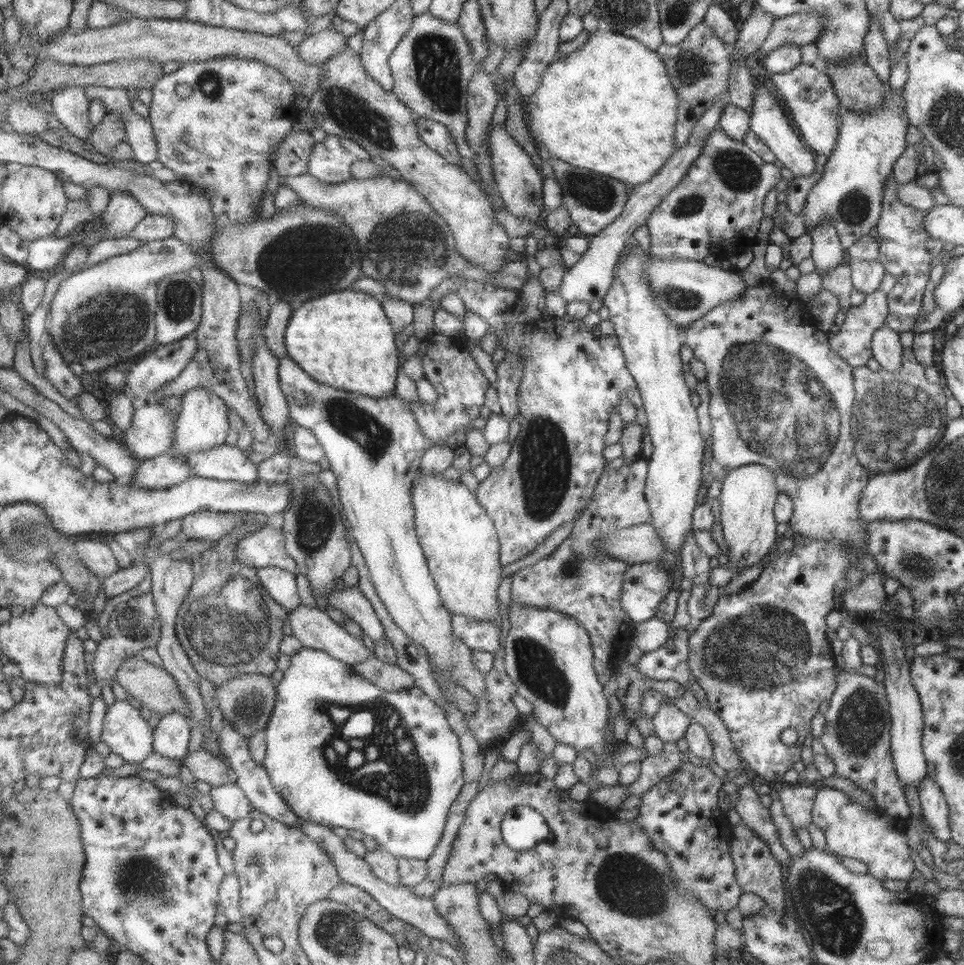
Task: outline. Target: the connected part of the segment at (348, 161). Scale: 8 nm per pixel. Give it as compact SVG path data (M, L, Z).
M328 135L322 143L315 145L310 158L309 173L323 182L339 184L353 177L353 170L351 170L351 167L355 165L355 162L372 160L372 157L371 153L365 150L365 147L361 146L359 142L350 140L349 138Z

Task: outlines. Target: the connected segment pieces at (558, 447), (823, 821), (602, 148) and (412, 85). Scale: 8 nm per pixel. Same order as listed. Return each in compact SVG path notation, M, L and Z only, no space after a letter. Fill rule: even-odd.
M471 279L471 286L469 286L467 284L466 285L458 285L458 290L455 290L455 292L458 292L459 295L461 295L461 298L464 300L465 306L468 309L470 309L471 312L475 312L475 314L479 314L479 316L481 318L485 318L485 320L487 320L487 322L493 327L493 329L495 329L496 336L503 343L505 343L505 347L506 347L507 352L513 353L513 354L522 354L522 368L524 370L523 370L522 382L520 385L519 395L518 395L518 400L519 400L519 405L520 405L520 417L517 419L521 424L521 431L519 432L517 438L512 443L511 455L509 455L509 459L507 459L507 462L504 462L504 464L502 466L494 468L494 470L491 472L491 475L489 476L489 478L487 478L487 480L485 480L483 483L480 484L479 492L477 492L477 494L476 494L479 498L479 502L485 507L485 510L488 511L488 513L492 516L494 522L496 523L496 529L499 534L499 538L500 538L500 542L501 542L501 564L503 564L503 566L507 566L507 564L513 564L513 562L517 562L517 560L521 560L521 558L525 558L525 556L527 556L527 554L531 554L531 552L533 552L533 550L535 550L535 548L537 548L537 546L539 546L539 544L543 544L543 542L545 542L545 538L549 538L549 536L551 536L551 534L553 534L553 532L555 532L555 530L557 530L557 528L561 528L561 526L563 526L563 524L565 524L565 522L569 522L569 520L573 520L573 518L575 518L575 516L577 516L577 514L579 514L579 512L581 512L581 510L583 512L583 510L585 510L587 508L589 501L591 500L592 490L595 489L596 483L598 482L599 478L602 476L602 473L604 472L604 469L605 469L605 466L607 463L607 462L605 462L605 458L603 455L603 448L604 448L603 435L607 431L607 422L608 422L609 411L611 409L614 409L614 411L617 411L619 399L624 398L624 397L626 397L631 402L631 404L633 405L633 407L635 407L635 409L639 409L639 407L641 407L643 405L643 403L641 401L639 392L636 388L636 383L634 382L634 379L630 375L630 372L628 371L628 368L625 365L624 353L621 351L619 341L615 335L599 335L599 337L595 337L595 336L593 336L592 332L589 331L589 329L587 329L585 324L583 324L583 321L577 319L575 325L577 327L576 328L577 336L579 336L579 340L577 340L577 344L579 344L579 346L577 346L577 348L573 348L573 346L571 346L571 348L569 348L569 350L571 350L571 352L569 352L569 354L567 354L567 352L559 352L559 342L561 342L561 336L556 336L555 334L552 333L551 323L547 319L531 319L531 317L527 317L527 315L523 315L523 310L525 310L525 306L527 306L527 303L525 303L525 299L523 299L523 295L521 295L521 289L508 289L508 288L496 285L495 283L486 283L486 282L481 282L481 281L476 281L476 280ZM587 348L589 348L589 362L583 362L583 360L581 360L581 354L579 354L579 352L585 352L585 350L587 350Z
M820 785L815 797L813 797L810 813L811 823L823 830L827 852L839 860L842 857L847 857L847 859L855 859L862 862L867 867L867 873L879 881L886 879L909 881L914 865L908 856L909 848L904 832L906 821L899 820L895 816L883 815L879 810L873 814L865 809L865 807L852 801L841 790Z
M595 30L588 36L586 42L577 50L565 56L557 58L545 71L543 75L543 83L535 94L531 95L529 103L526 103L528 124L532 132L532 136L546 150L552 158L561 158L573 166L587 168L597 174L602 174L631 186L640 185L649 181L653 177L653 173L657 173L659 168L663 167L663 163L677 151L677 146L673 144L673 132L675 128L675 119L677 119L677 94L673 90L673 86L667 76L663 61L654 50L649 50L644 43L637 42L637 39L629 38L624 34L611 32L599 32Z
M431 10L415 16L413 28L405 35L390 58L390 67L395 80L393 92L415 115L431 118L449 127L460 153L469 160L479 158L477 151L469 146L468 98L477 62L473 60L469 38L461 24L449 24L437 18Z

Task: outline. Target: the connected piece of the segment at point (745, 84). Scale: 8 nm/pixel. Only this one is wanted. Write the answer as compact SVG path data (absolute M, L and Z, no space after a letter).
M731 60L729 64L726 88L728 102L749 113L751 112L751 104L753 104L753 96L755 96L753 77L750 76L745 62L739 64L737 60Z

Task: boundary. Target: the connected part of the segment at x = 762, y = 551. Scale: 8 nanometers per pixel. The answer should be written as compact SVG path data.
M746 465L727 470L722 483L718 502L722 535L729 548L731 563L728 565L732 568L753 566L771 552L777 538L773 505L779 491L775 486L774 475L765 466Z

